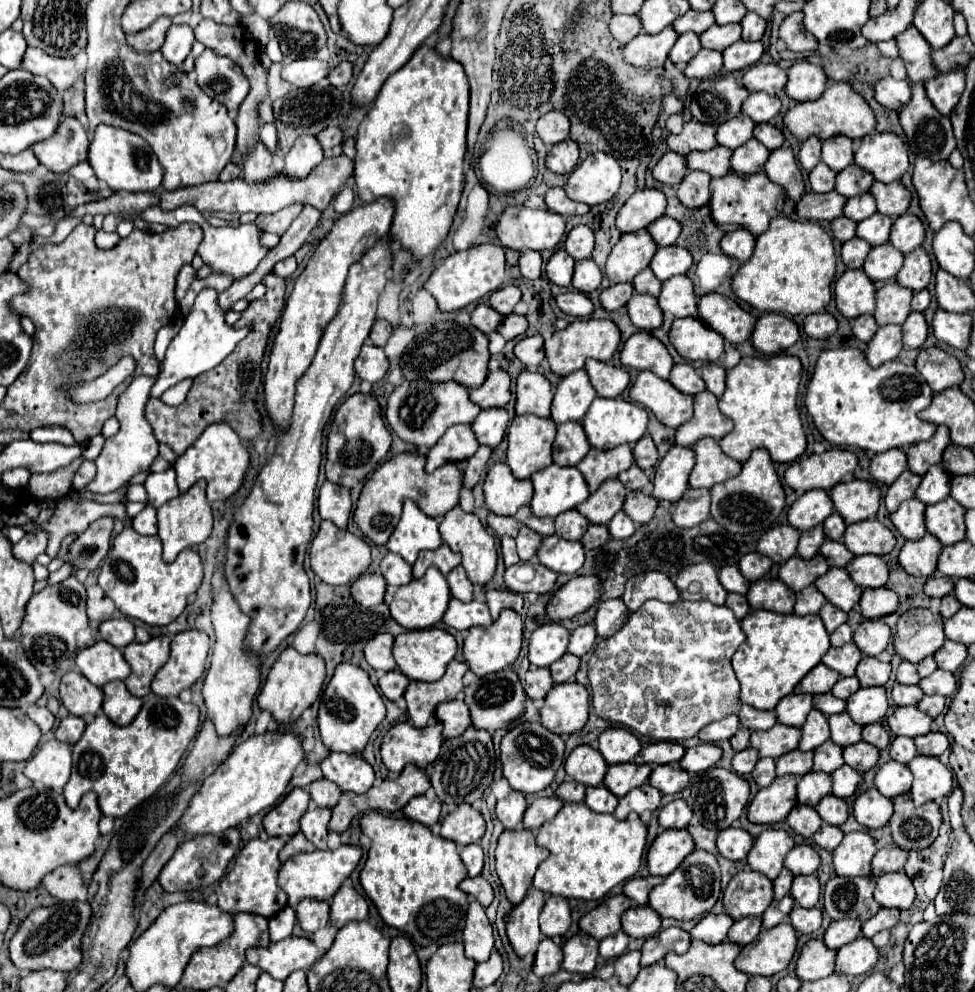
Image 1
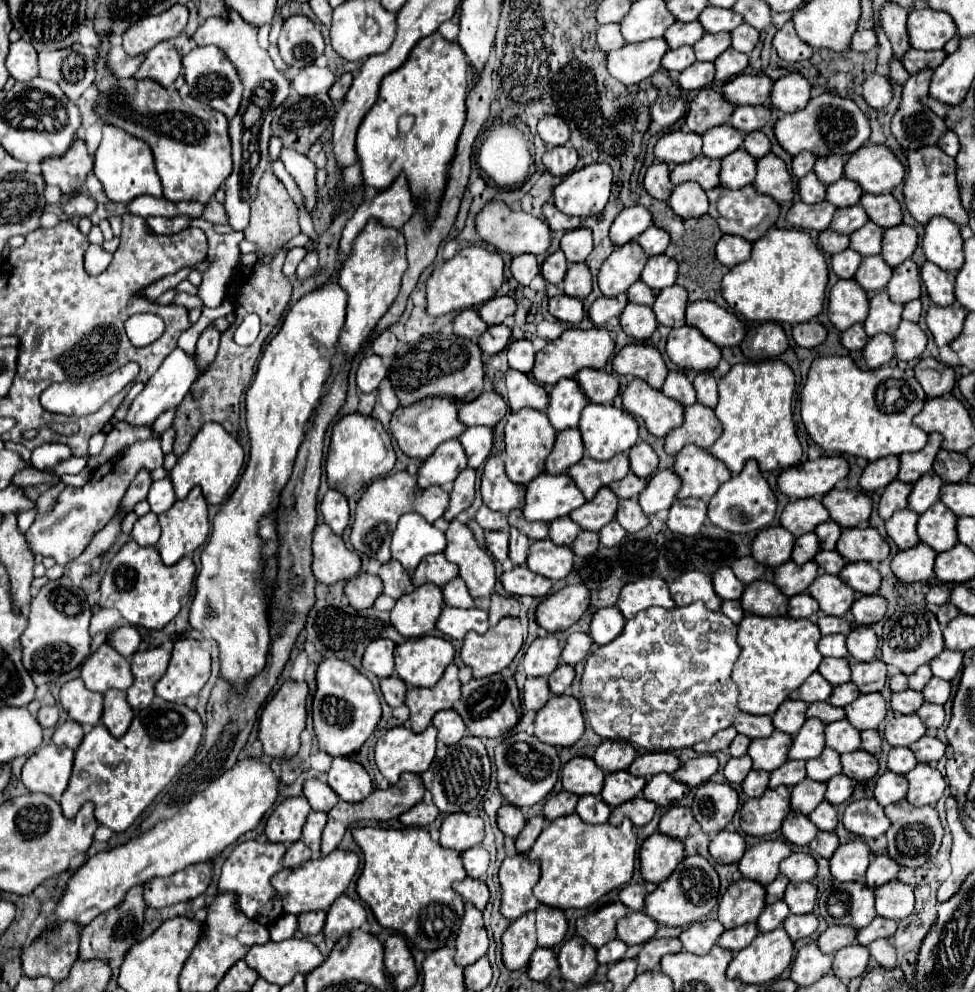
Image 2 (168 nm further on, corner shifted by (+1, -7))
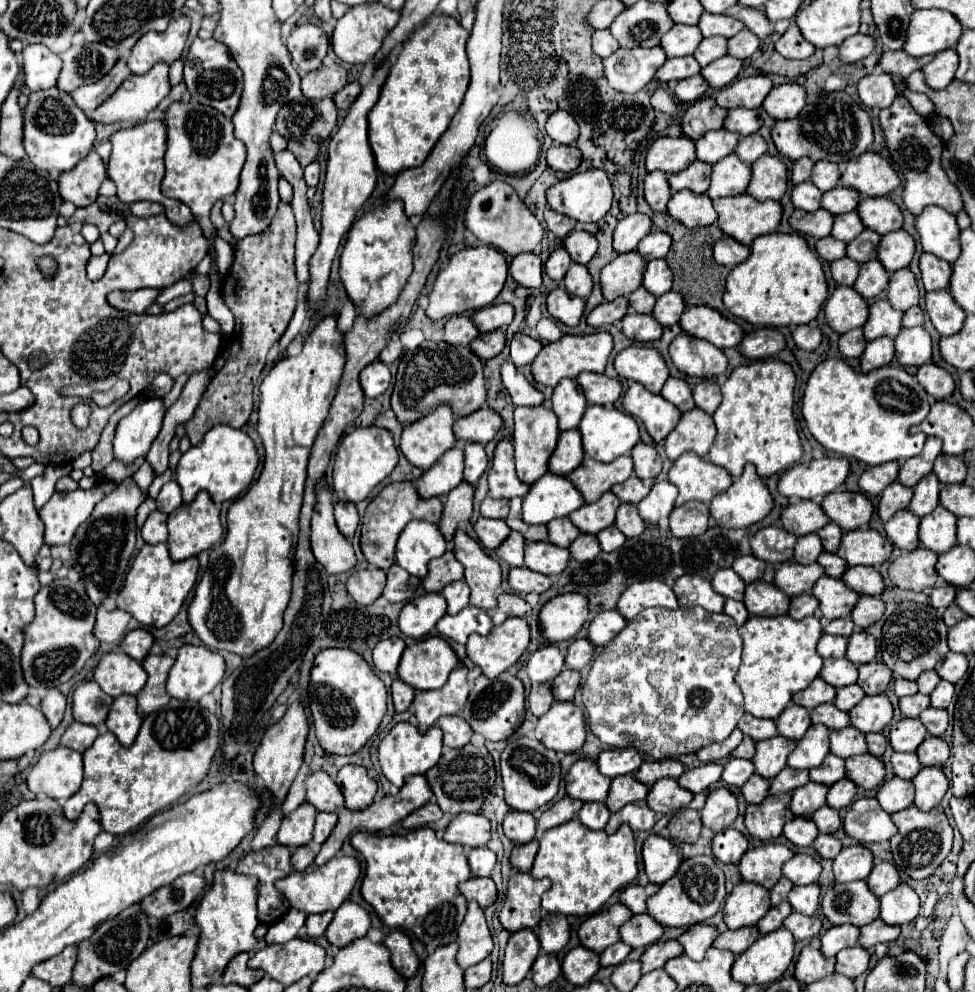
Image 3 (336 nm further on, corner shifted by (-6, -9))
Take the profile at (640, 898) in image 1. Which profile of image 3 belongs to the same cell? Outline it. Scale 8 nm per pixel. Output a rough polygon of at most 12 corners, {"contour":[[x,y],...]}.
{"contour":[[629,885],[619,901],[631,913],[647,913],[645,887]]}

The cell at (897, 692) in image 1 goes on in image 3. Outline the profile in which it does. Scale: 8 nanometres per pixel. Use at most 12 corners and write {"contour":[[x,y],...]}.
{"contour":[[923,693],[899,699],[905,717],[917,717],[929,707]]}

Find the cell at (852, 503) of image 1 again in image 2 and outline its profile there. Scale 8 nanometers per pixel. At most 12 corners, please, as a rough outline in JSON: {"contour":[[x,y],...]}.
{"contour":[[832,489],[822,497],[840,527],[866,525],[872,499],[864,491]]}

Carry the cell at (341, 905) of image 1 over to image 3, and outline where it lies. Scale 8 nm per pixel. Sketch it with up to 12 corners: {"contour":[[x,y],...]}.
{"contour":[[345,901],[325,931],[331,945],[365,937],[369,913]]}

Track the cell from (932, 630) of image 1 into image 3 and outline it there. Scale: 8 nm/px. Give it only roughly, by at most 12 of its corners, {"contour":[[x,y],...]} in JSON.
{"contour":[[905,601],[883,621],[883,663],[915,681],[949,653],[931,605]]}

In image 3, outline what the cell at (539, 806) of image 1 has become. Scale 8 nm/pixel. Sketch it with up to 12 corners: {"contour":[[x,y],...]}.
{"contour":[[537,839],[515,845],[511,865],[529,871],[533,867]]}

